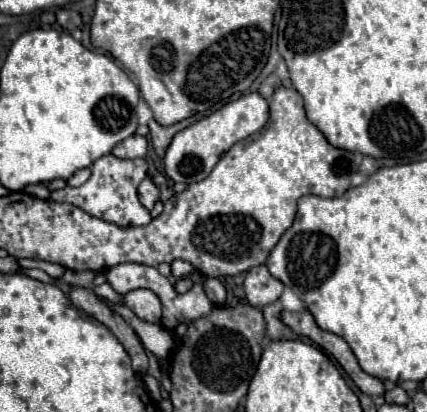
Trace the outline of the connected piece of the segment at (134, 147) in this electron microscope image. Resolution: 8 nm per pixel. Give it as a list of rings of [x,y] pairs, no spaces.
[[[131,135],[127,137],[123,143],[115,145],[111,151],[115,157],[119,159],[137,159],[137,157],[145,157],[147,153],[147,139],[141,135]]]

